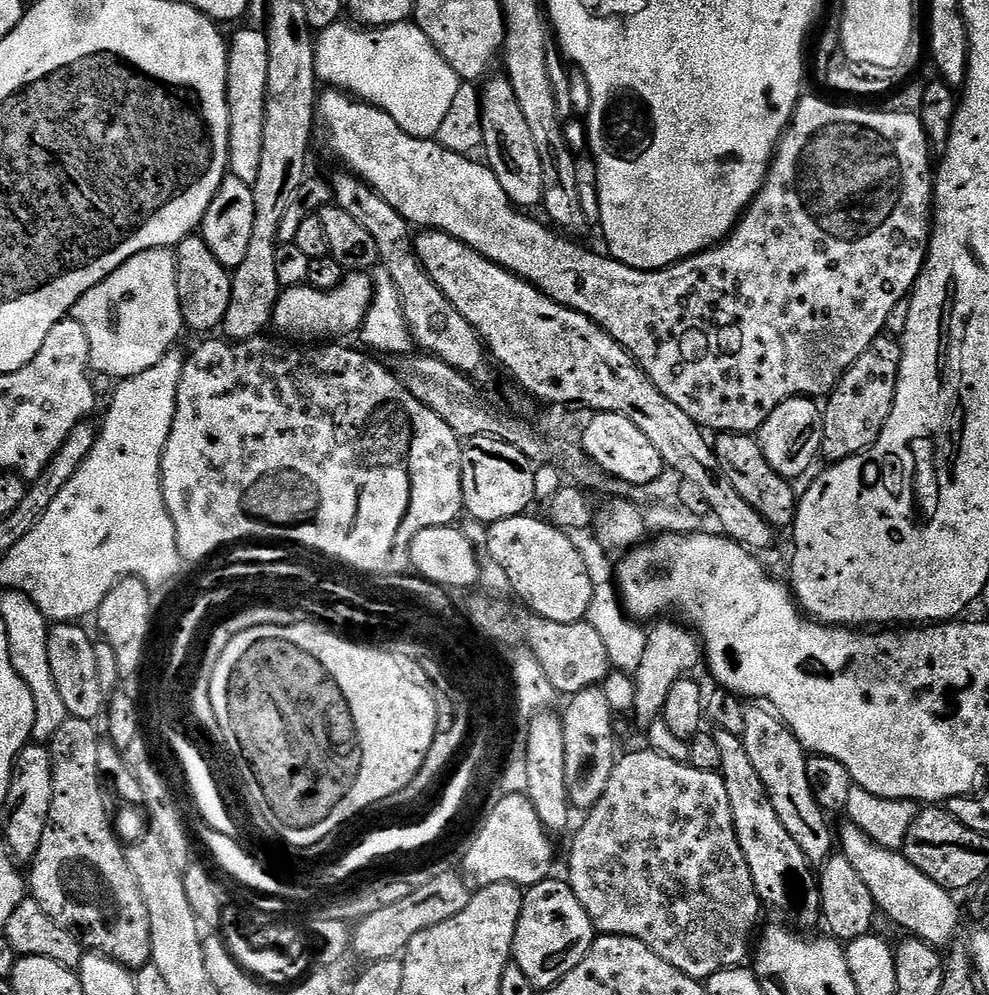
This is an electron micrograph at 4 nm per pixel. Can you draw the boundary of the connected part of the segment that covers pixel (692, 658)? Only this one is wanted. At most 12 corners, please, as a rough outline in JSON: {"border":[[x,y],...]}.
{"border":[[660,618],[647,629],[630,711],[644,730],[674,682],[701,667],[700,638]]}

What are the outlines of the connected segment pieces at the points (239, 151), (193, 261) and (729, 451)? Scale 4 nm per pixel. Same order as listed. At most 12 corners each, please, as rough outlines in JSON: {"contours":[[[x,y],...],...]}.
{"contours":[[[230,36],[231,175],[255,184],[268,86],[268,38]],[[203,235],[177,244],[176,281],[184,323],[223,325],[232,272]],[[715,437],[734,490],[777,530],[796,519],[798,492],[766,462],[759,439]]]}

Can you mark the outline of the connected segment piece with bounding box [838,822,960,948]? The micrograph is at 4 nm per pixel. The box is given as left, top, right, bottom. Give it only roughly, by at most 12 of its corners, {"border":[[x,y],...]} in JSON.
{"border":[[857,824],[838,846],[877,909],[943,948],[957,900]]}

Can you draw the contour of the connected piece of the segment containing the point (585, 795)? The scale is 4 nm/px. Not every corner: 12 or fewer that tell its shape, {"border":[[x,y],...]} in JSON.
{"border":[[603,687],[562,711],[573,805],[606,790],[618,759]]}

